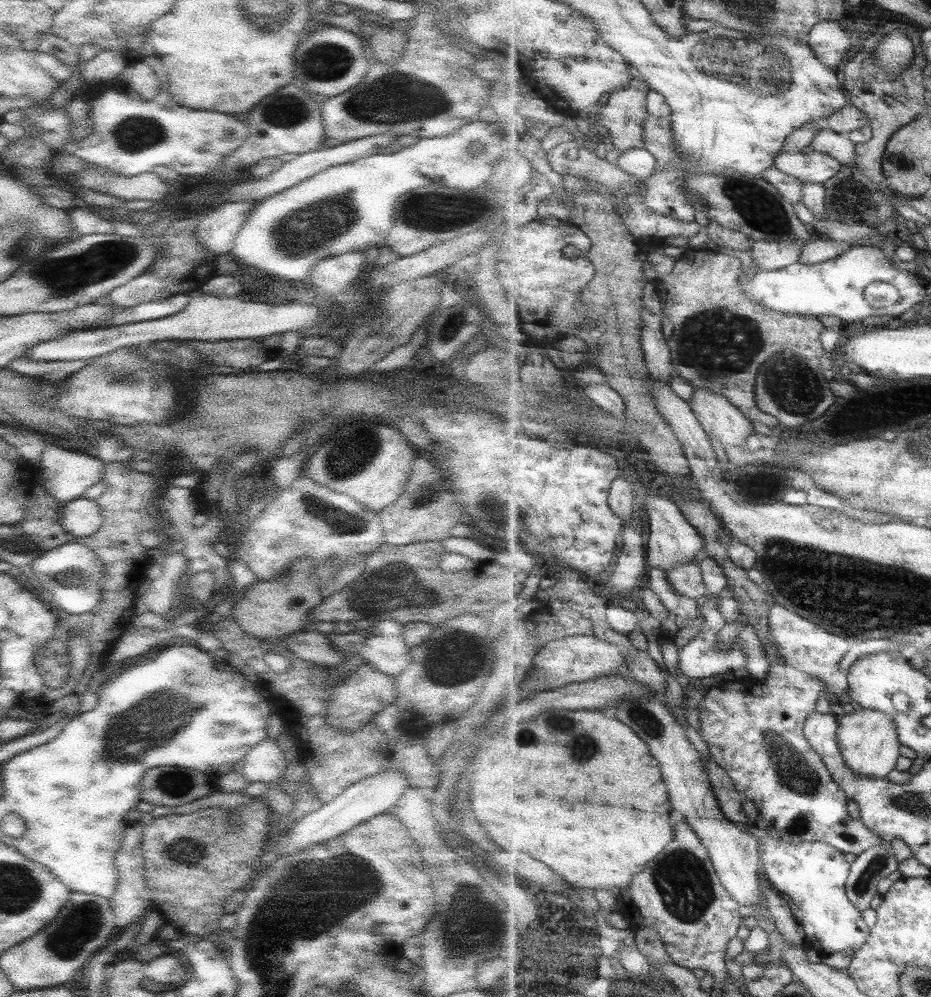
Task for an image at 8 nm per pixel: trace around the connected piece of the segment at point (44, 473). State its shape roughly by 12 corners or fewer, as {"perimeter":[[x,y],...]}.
{"perimeter":[[45,443],[41,478],[63,506],[104,475],[100,458]]}

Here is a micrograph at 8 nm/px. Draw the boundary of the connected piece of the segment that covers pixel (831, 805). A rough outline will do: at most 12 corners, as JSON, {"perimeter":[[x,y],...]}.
{"perimeter":[[821,679],[720,681],[699,734],[789,844],[897,849],[809,746]]}

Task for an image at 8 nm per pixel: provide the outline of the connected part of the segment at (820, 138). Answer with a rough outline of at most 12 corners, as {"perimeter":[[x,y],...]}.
{"perimeter":[[820,128],[810,147],[856,166],[856,145],[849,133]]}

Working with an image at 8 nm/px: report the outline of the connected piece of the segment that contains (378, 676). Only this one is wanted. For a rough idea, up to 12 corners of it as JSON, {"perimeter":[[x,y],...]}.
{"perimeter":[[367,663],[335,685],[327,725],[357,732],[394,700]]}

